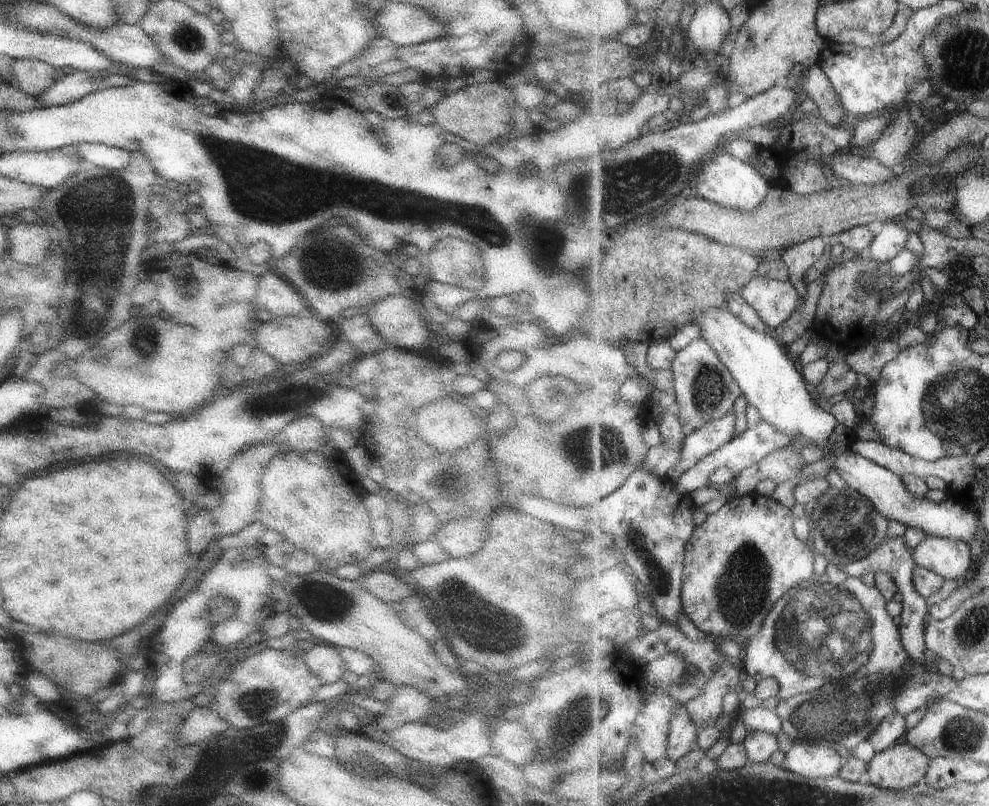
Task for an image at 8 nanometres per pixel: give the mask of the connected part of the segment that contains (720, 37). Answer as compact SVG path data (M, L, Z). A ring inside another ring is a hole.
M711 2L707 6L696 8L688 24L687 36L696 52L701 54L702 63L713 63L732 29L733 24L726 9Z

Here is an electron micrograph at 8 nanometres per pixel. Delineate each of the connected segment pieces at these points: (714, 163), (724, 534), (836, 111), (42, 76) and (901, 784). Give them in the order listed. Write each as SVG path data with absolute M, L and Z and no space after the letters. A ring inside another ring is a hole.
M723 149L721 154L703 164L703 168L699 170L697 184L691 184L690 188L697 188L697 192L687 194L695 194L724 207L748 211L754 209L767 196L771 184L747 161L735 158Z
M757 495L731 496L728 501L716 512L706 517L704 523L695 529L693 536L689 539L687 550L684 554L684 585L682 586L682 601L684 602L684 612L705 635L734 639L743 644L752 636L755 636L763 626L765 618L769 616L771 608L793 586L813 577L813 562L815 562L815 552L810 542L803 542L794 531L796 516L791 508L777 502L772 497Z
M818 64L805 68L803 75L805 77L799 84L799 88L803 87L807 97L815 102L819 116L823 117L831 126L839 127L847 116L847 109L841 104L829 77Z
M14 59L12 71L18 88L32 97L45 92L55 82L55 69L39 59Z
M909 742L894 744L874 755L861 782L877 784L889 790L909 788L925 776L931 762L929 755Z

